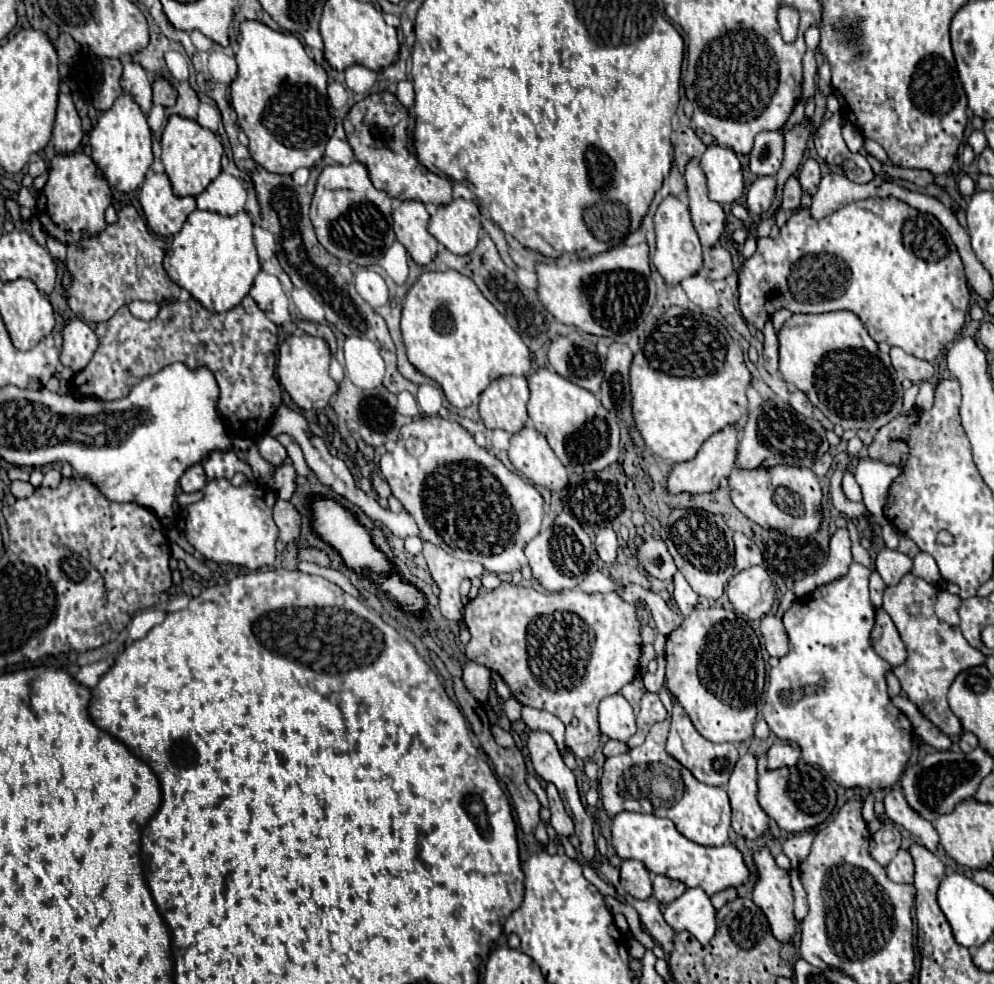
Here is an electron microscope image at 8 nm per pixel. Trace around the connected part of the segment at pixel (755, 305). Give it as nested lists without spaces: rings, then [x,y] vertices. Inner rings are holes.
[[[870,197],[849,203],[847,207],[841,207],[839,211],[831,213],[833,221],[821,221],[821,223],[819,219],[811,217],[811,211],[807,207],[799,207],[781,227],[777,239],[759,237],[757,251],[745,259],[739,271],[739,307],[745,321],[753,325],[757,331],[763,331],[765,323],[779,309],[789,309],[791,313],[805,313],[805,315],[847,309],[853,311],[863,321],[869,335],[877,343],[885,341],[891,347],[901,347],[903,351],[919,359],[933,361],[947,345],[955,341],[955,337],[965,325],[965,315],[969,311],[969,299],[971,299],[967,289],[967,279],[961,257],[953,243],[951,243],[953,251],[949,251],[945,259],[937,263],[923,261],[915,253],[903,247],[901,233],[903,221],[913,221],[913,219],[937,221],[937,219],[927,213],[921,215],[911,207],[907,207],[903,213],[899,213],[897,219],[893,219],[893,215],[889,215],[889,207],[895,203],[901,207],[901,201],[897,201],[895,197],[887,197],[887,199]]]

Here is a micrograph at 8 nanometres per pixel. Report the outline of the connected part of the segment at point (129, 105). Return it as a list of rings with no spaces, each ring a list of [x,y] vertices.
[[[123,93],[113,103],[111,109],[101,111],[101,115],[89,135],[89,143],[93,147],[91,157],[101,167],[101,171],[107,177],[107,181],[111,183],[111,187],[115,187],[119,191],[133,191],[143,183],[143,179],[153,163],[153,151],[151,151],[153,139],[151,139],[151,129],[147,123],[147,115],[141,111],[141,107],[137,105],[137,101],[131,93]]]

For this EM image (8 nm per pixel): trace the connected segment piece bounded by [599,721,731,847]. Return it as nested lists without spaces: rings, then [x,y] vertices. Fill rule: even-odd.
[[[659,721],[649,729],[643,745],[629,749],[623,755],[605,759],[599,777],[599,793],[607,815],[615,817],[623,811],[637,811],[667,817],[675,823],[677,831],[693,843],[705,847],[727,843],[731,831],[731,805],[727,791],[723,787],[711,787],[697,781],[691,771],[675,761],[665,751],[667,735],[669,721]]]

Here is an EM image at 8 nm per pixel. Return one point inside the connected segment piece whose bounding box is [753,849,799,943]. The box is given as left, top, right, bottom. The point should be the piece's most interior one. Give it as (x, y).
(773, 894)

